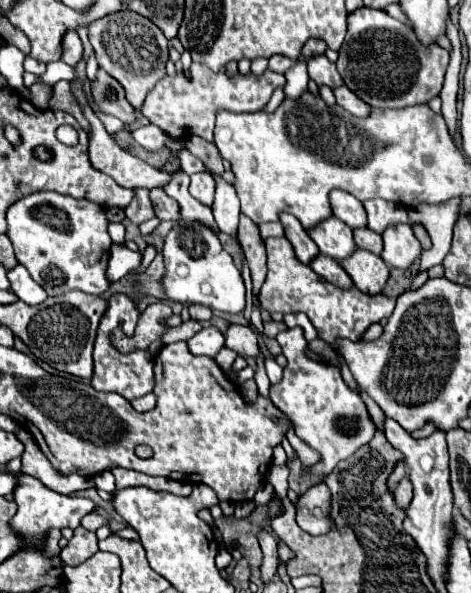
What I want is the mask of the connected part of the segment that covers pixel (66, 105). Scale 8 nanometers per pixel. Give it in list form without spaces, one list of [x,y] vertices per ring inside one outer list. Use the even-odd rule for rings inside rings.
[[[55,84],[53,86],[51,98],[49,98],[49,108],[73,114],[81,122],[81,126],[85,128],[85,132],[91,132],[91,126],[89,126],[87,118],[83,116],[83,110],[81,110],[79,102],[75,102],[75,96],[71,94],[71,84]]]

